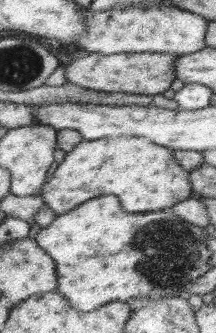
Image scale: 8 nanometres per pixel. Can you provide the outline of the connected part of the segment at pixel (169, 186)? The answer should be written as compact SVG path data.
M120 136L115 138L102 138L101 140L94 141L83 139L80 143L78 143L78 145L76 145L76 147L74 147L74 149L66 153L64 161L62 161L60 165L57 165L56 170L52 172L53 175L47 177L47 180L42 184L41 193L38 195L45 201L45 204L54 211L56 216L62 215L63 213L74 209L77 205L84 203L86 199L91 200L100 196L118 196L120 203L122 203L122 209L126 209L126 211L130 211L130 213L142 213L149 212L150 209L160 211L164 208L171 208L179 201L192 197L193 193L192 184L189 180L189 172L176 162L176 158L174 158L174 150L155 144L153 141L147 140L144 137Z

